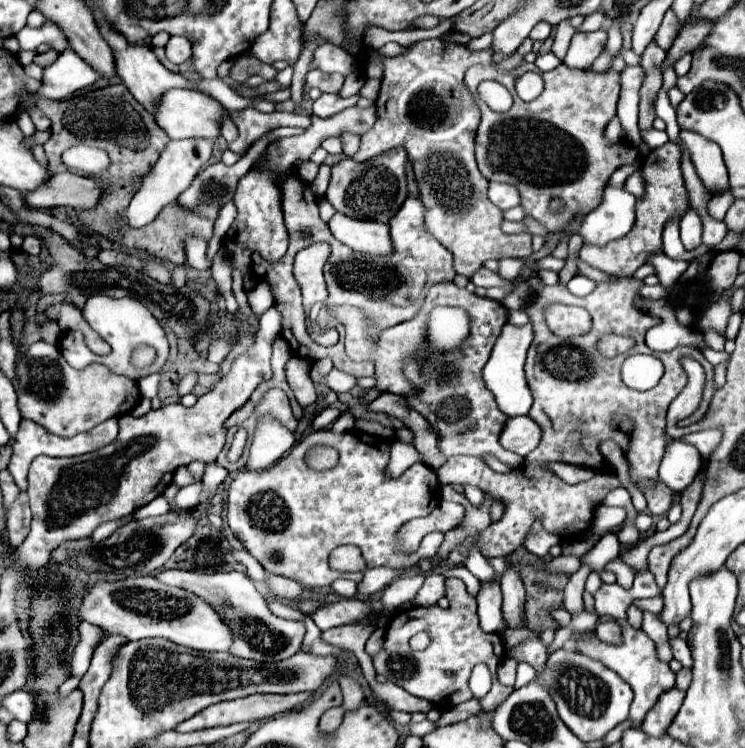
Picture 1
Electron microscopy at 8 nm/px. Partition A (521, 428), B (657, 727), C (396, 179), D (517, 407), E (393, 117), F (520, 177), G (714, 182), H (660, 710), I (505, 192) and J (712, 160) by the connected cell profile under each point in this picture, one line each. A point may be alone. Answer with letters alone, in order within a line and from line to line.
A
B H
C
D
E
F
G J
I

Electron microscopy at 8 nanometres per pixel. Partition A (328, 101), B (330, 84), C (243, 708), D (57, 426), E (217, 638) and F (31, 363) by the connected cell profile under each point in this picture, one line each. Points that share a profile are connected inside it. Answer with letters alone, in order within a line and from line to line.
A
B
C
D F
E

